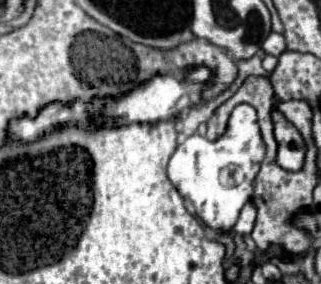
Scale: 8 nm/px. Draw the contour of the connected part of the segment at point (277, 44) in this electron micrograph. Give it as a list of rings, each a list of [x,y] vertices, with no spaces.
[[[270,33],[268,37],[266,37],[266,41],[264,41],[264,45],[262,45],[262,49],[268,53],[268,55],[280,55],[284,49],[286,49],[286,41],[284,41],[284,35],[280,35],[280,33]]]

